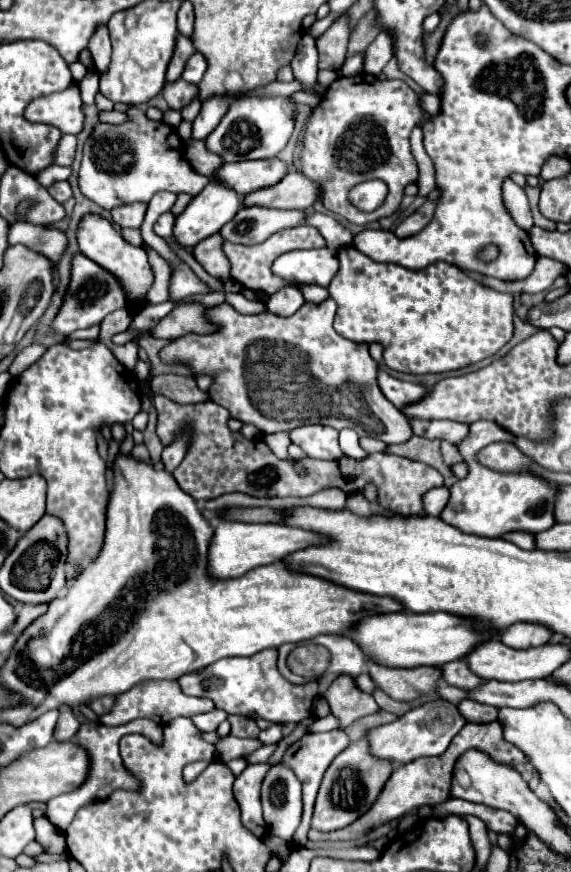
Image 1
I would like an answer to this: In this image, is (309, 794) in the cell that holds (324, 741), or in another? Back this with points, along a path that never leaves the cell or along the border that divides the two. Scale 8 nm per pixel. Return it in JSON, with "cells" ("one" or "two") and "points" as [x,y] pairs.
{"cells":"one","points":[[312,787]]}

